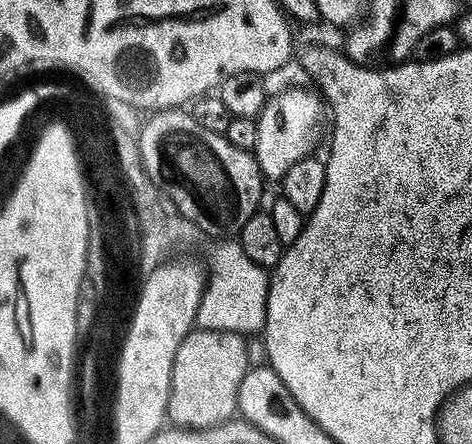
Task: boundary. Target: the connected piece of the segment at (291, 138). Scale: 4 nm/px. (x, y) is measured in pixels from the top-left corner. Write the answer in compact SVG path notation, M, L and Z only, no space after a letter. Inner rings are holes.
M290 87L279 95L271 94L264 109L258 114L260 138L256 140L253 156L258 160L263 180L280 181L292 165L315 154L314 146L322 135L322 111L324 100L317 90L305 91L302 87Z

